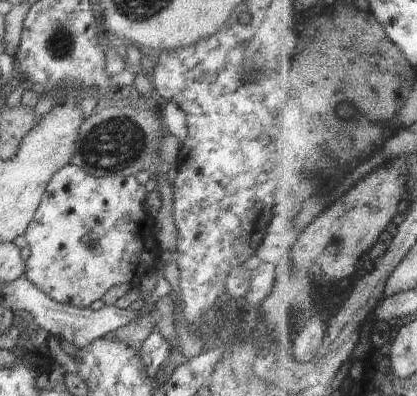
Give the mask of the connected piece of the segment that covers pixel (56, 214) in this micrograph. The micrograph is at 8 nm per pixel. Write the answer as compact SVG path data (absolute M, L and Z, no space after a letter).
M69 163L63 166L59 171L53 174L51 181L47 184L40 204L36 209L34 219L31 220L31 223L29 223L24 233L27 245L30 249L28 260L24 263L24 276L31 281L35 287L38 287L43 293L51 297L51 299L62 304L75 306L76 308L89 308L91 303L95 303L97 299L101 299L101 297L103 297L111 287L115 287L115 285L123 285L123 283L129 283L130 281L137 283L139 278L155 269L155 265L161 253L156 239L157 223L155 219L149 215L147 208L143 206L147 193L145 186L141 185L134 175L110 175L96 178L94 175L89 175L89 173L83 171L81 167L77 167L75 164Z

